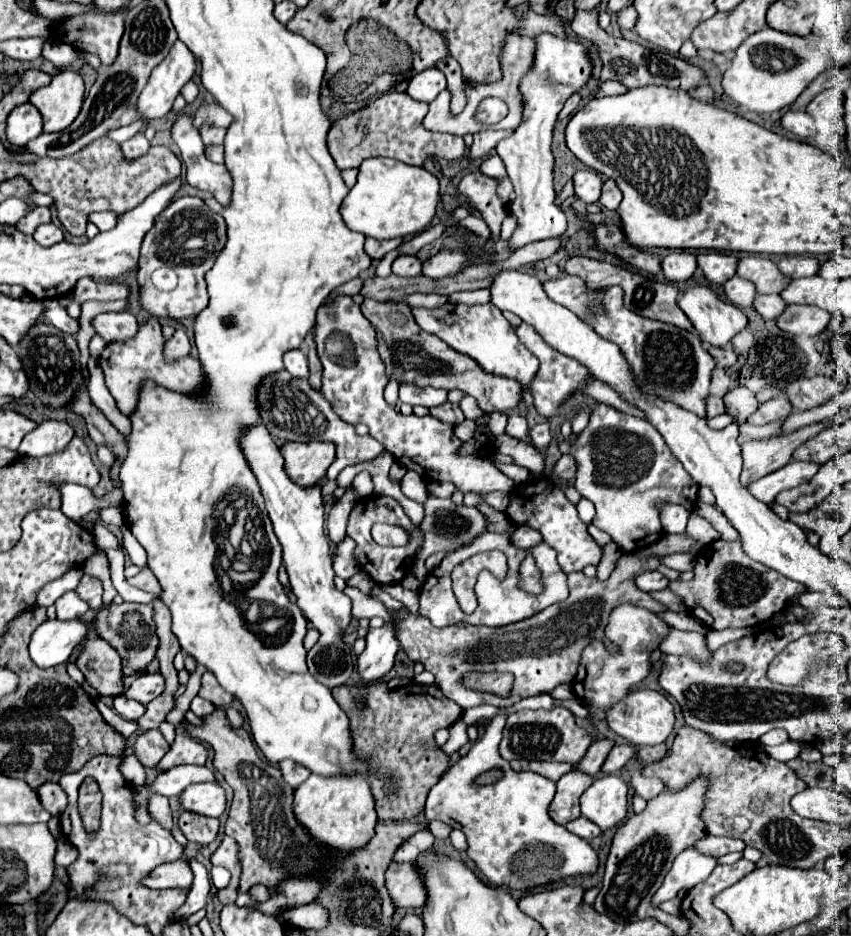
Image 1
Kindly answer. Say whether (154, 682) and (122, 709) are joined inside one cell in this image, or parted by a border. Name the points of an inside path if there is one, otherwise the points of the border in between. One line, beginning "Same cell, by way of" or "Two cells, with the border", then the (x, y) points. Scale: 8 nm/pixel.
Two cells, with the border (123, 694), (124, 697), (127, 697), (131, 700), (139, 701), (140, 703), (142, 703), (142, 705), (146, 706)

